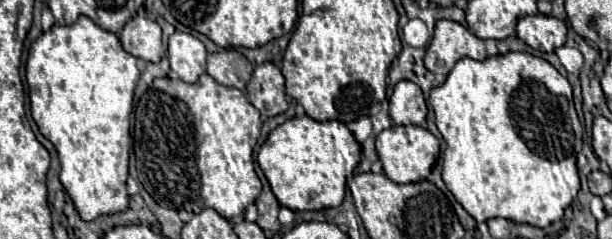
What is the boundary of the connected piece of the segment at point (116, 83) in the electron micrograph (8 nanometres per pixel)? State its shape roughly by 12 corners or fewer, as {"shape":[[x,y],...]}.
{"shape":[[86,16],[30,48],[84,222],[122,212],[138,60]]}

